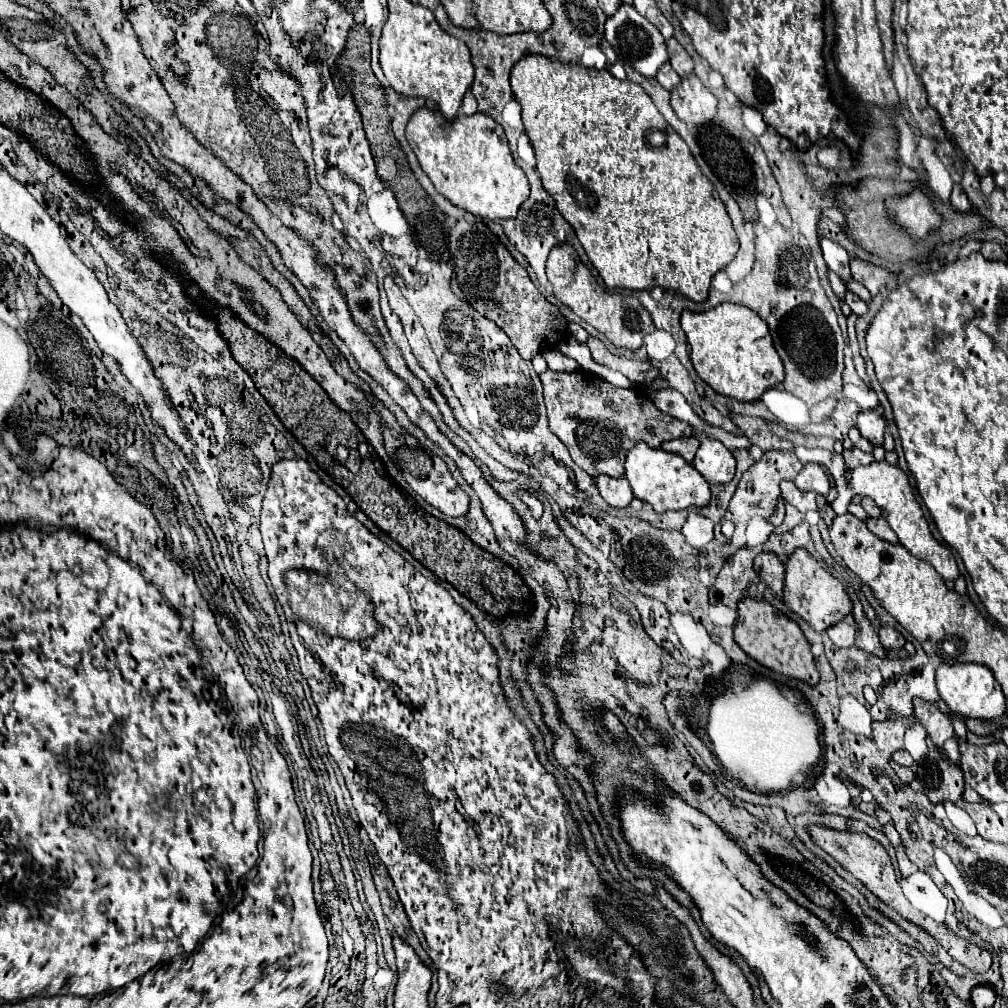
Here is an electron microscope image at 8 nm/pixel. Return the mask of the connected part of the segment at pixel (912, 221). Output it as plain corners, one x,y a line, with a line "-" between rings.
910,192
908,196
898,196
886,200
888,210
896,212
896,218
902,226
906,226
906,232
914,238
926,238
934,228
942,224
942,216
934,212
934,206
930,204
930,198
922,192

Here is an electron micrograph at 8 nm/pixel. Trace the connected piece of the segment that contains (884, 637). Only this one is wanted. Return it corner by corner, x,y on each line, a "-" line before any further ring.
882,626
882,628
880,628
880,642
882,642
882,646
884,646
886,650
900,650
906,640
904,640
904,636
902,636
896,628
892,628
892,626

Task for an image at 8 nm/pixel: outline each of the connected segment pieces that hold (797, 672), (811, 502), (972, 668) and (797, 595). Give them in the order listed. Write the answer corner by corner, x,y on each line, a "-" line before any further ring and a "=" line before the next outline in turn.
744,598
738,602
738,620
734,626
734,640
750,658
754,658
756,662
760,662
762,666
774,672
780,672
796,680
804,680
810,686
818,684
820,680
814,656
810,652
810,644
802,634
800,626
766,600
=
782,480
780,490
782,490
782,498
788,504
796,506
800,512
816,510
816,494
814,492
802,492
802,490
798,490
792,480
=
962,662
942,664
936,670
936,684
940,690
940,698
946,700
952,712
960,712
968,718
994,718
1006,712
1004,692
988,666
972,664
972,662
970,664
962,664
=
796,548
786,560
786,580
784,580
782,600
792,612
802,616
816,632
834,626
846,614
852,612
852,600
844,584
838,578
834,578
828,570
824,570
804,548

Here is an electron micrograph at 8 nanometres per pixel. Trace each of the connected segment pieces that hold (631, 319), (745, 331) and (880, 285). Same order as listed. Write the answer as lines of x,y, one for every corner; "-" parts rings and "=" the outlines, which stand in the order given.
562,242
550,250
546,274
548,274
548,280
552,284
552,294
562,304
566,304
574,314
578,314
584,322
588,322
598,332
602,332
614,346
638,350
642,346
644,336
654,330
654,324
652,324
648,310
634,296
610,294
598,282
594,282
592,272
582,264
578,252
570,244
=
724,302
702,314
684,310
680,322
688,336
692,348
690,360
698,376
718,394
752,402
784,380
784,364
774,348
768,324
756,312
750,312
750,308
=
852,258
850,260
850,270
852,270
852,278
860,284
864,284
872,296
876,296
880,290
888,288
894,290
898,286
898,276
888,272
882,266
876,266
868,260
860,260
860,258

